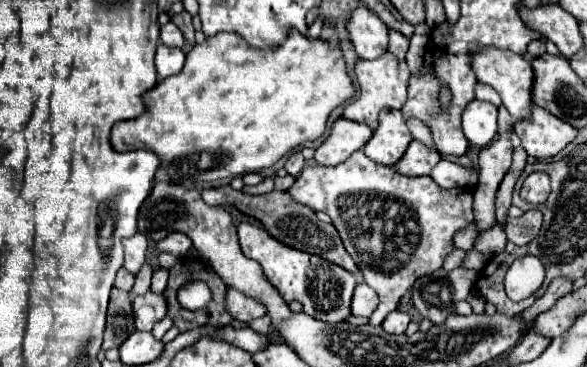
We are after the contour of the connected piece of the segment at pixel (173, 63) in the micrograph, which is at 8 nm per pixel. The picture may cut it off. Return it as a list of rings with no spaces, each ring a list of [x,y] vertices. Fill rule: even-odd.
[[[159,46],[157,48],[157,56],[155,56],[155,66],[157,66],[157,74],[159,80],[179,74],[183,70],[185,64],[185,52],[177,50],[177,48],[169,48],[169,46]]]

